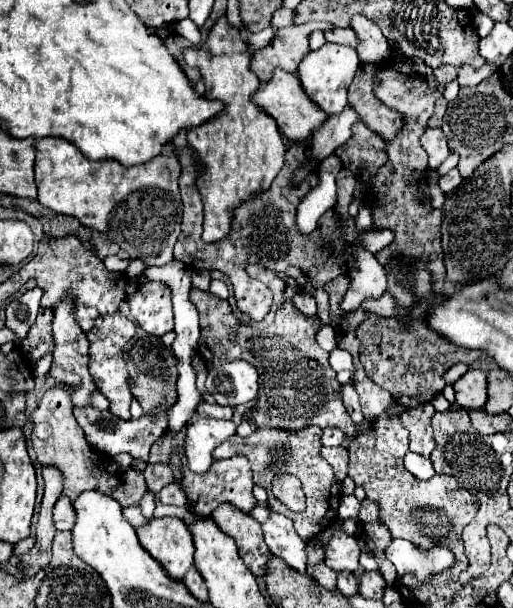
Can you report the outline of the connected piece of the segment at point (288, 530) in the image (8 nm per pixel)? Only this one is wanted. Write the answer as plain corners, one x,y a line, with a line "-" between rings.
270,511
270,517
262,523
264,541
276,557
282,557
290,567
306,573
306,543
296,535
288,517

